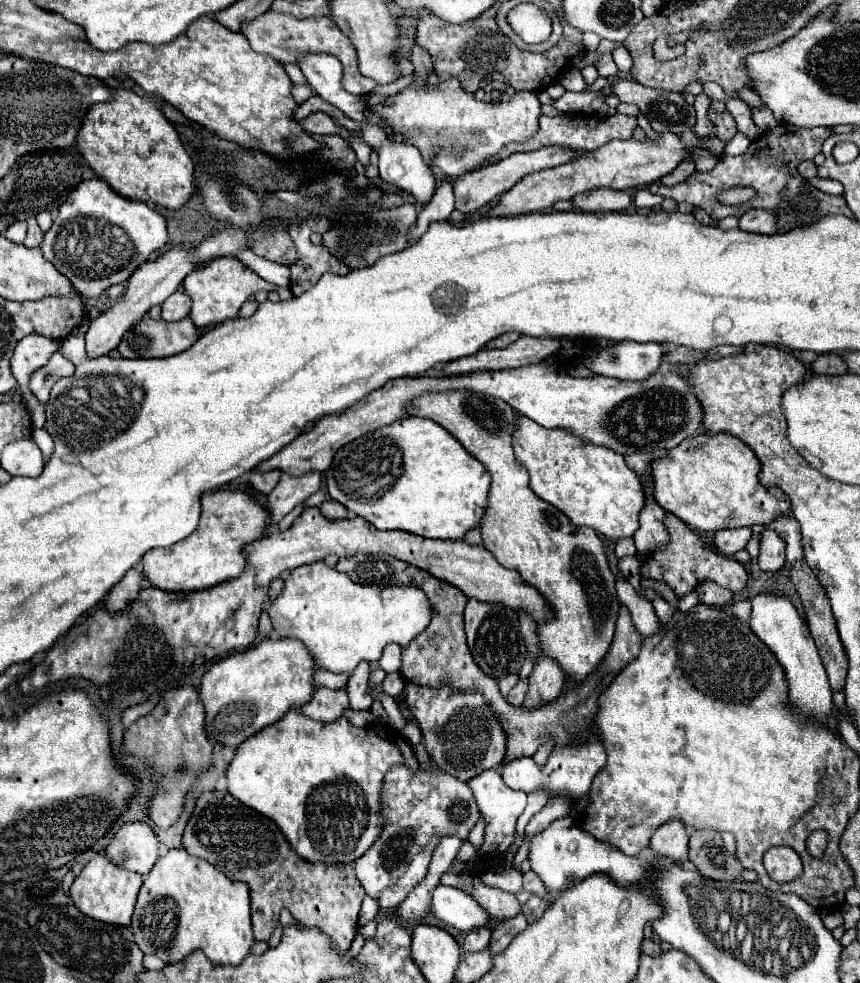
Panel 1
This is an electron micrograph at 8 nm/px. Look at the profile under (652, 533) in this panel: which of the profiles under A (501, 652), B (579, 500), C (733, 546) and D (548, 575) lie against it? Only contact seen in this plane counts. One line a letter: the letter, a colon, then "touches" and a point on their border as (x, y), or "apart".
A: apart
B: touches (639, 517)
C: apart
D: apart

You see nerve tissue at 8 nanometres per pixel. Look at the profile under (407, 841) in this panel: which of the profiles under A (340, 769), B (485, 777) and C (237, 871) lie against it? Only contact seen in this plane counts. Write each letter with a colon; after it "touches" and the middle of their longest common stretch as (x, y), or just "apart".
A: touches (379, 804)
B: touches (474, 798)
C: touches (357, 878)

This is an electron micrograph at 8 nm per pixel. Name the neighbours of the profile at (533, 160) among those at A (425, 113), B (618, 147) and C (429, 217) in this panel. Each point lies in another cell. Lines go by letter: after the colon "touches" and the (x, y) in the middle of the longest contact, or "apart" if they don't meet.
A: touches (475, 169)
B: touches (539, 171)
C: touches (453, 193)

